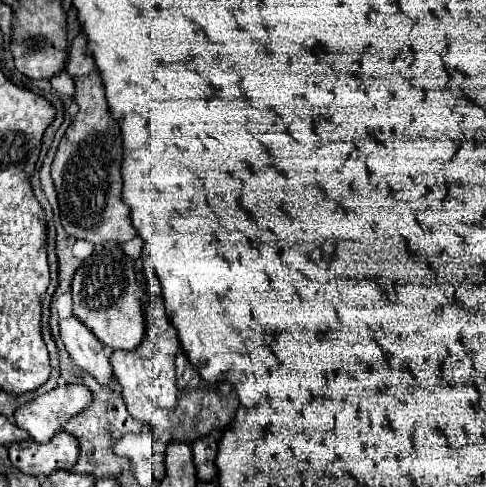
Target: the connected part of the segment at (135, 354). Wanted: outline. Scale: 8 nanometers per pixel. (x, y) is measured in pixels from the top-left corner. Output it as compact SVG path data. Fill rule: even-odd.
M142 339L138 349L134 349L132 353L116 351L114 357L110 357L114 375L122 387L122 397L124 397L126 409L134 419L138 419L142 423L148 421L148 417L154 409L174 409L178 403L176 371L174 371L174 359L172 359L176 353L172 349L176 351L178 347L170 347L168 351L164 351L164 349L158 351L158 347L154 343L146 345L146 339Z

